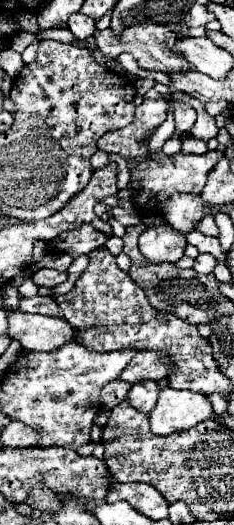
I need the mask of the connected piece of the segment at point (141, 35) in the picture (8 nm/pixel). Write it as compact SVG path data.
M144 21L135 23L131 27L123 29L123 37L121 41L115 41L113 33L109 29L105 31L95 31L95 39L99 49L105 55L117 58L122 53L131 53L139 67L145 71L163 71L163 73L185 73L185 71L193 71L193 65L179 53L173 53L171 47L178 41L177 36L164 25L151 23L151 21Z

